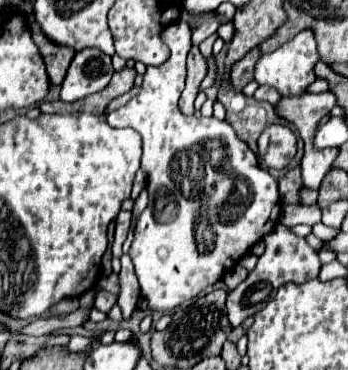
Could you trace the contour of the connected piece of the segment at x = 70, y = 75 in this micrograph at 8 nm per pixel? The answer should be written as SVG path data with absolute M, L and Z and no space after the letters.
M95 49L79 51L61 85L61 101L73 103L87 95L103 91L109 85L113 73L115 69L109 55L103 55Z

